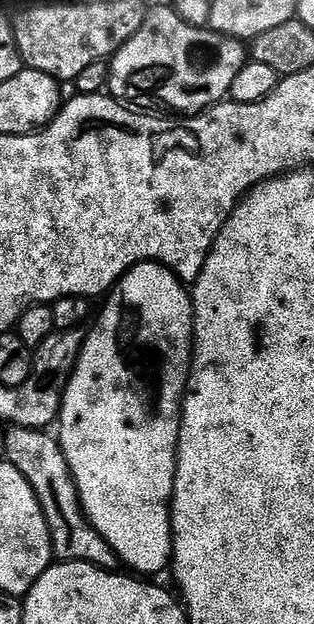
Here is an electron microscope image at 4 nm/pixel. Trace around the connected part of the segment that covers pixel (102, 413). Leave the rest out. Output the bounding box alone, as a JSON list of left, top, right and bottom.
[58,261,194,575]

